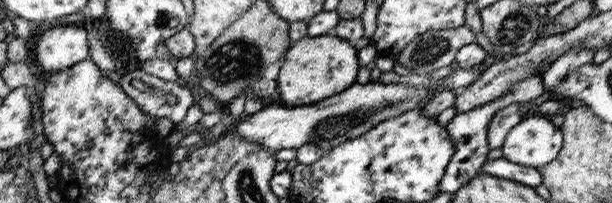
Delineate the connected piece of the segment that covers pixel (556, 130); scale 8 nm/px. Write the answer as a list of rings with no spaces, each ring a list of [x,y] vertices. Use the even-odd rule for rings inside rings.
[[[533,115],[508,132],[501,149],[506,159],[540,169],[557,157],[562,145],[561,127],[556,127],[549,118]]]

